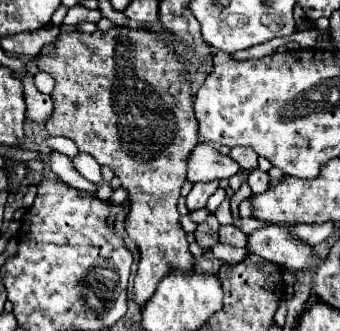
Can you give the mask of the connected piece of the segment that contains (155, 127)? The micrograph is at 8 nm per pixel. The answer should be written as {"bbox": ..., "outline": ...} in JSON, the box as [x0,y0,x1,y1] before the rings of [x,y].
{"bbox":[34,28,198,306],"outline":[[[112,28],[108,32],[62,32],[54,44],[54,52],[38,54],[34,60],[40,70],[48,72],[56,80],[52,92],[52,118],[48,118],[46,130],[50,136],[64,136],[76,142],[80,152],[94,156],[102,166],[110,166],[120,178],[122,186],[128,188],[130,210],[126,218],[126,234],[138,244],[140,264],[134,278],[134,302],[144,306],[162,276],[168,272],[192,272],[194,258],[188,252],[186,232],[178,224],[176,202],[180,198],[180,188],[186,182],[186,162],[188,154],[196,146],[198,126],[192,108],[190,82],[184,76],[184,64],[178,56],[158,38],[158,34],[148,30]]]}

